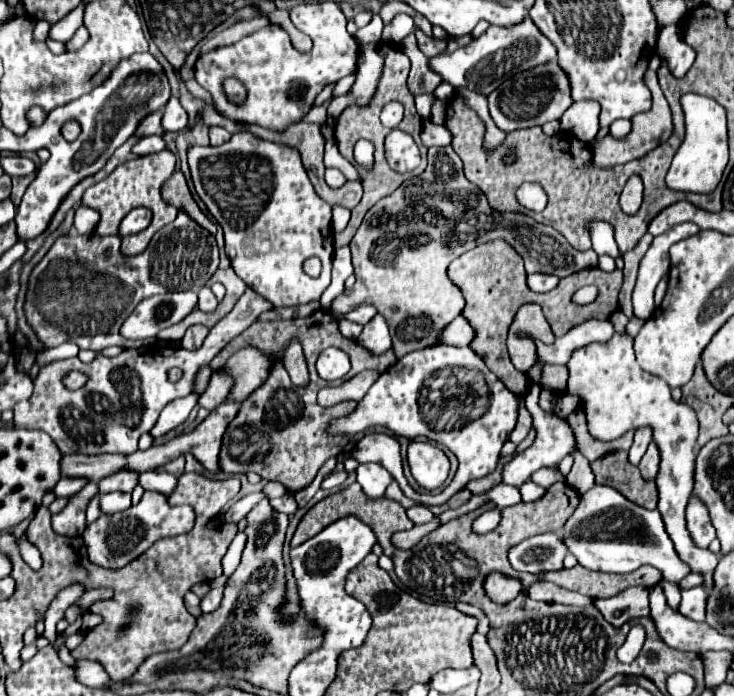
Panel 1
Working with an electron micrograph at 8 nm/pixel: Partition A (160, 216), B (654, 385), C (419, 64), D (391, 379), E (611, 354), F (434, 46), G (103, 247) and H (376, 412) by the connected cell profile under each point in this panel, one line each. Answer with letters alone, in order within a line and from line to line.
A
B E
C
D H
F
G

